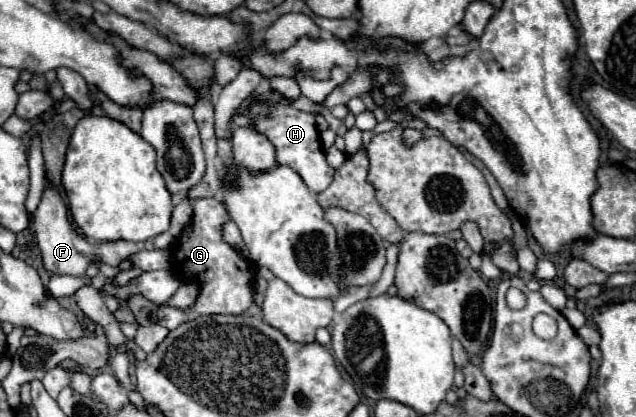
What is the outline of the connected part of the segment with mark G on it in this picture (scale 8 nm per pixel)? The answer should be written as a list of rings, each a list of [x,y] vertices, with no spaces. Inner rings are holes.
[[[214,198],[192,202],[194,216],[172,248],[172,272],[182,280],[194,280],[202,286],[202,294],[194,304],[198,314],[242,314],[252,306],[254,264],[242,258],[232,246],[222,240],[222,224],[228,220],[226,208]]]

